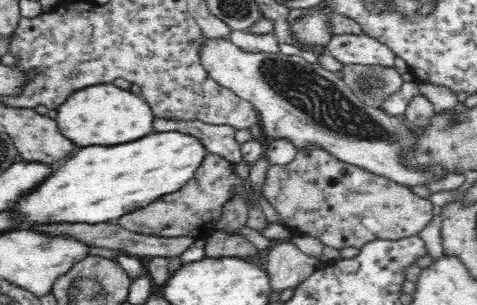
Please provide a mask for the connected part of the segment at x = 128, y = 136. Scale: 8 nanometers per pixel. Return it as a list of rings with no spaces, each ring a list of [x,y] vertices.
[[[113,84],[86,87],[75,91],[57,107],[56,123],[60,133],[82,147],[130,143],[152,133],[154,112],[148,102]]]

